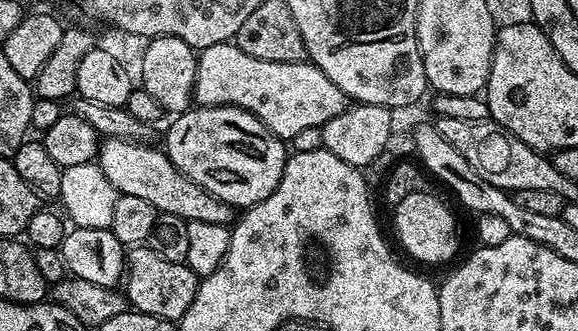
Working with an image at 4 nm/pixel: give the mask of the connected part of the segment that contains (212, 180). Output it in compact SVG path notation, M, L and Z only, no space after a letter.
M195 106L172 120L175 121L167 128L165 145L168 158L177 170L212 192L218 200L245 210L264 200L277 186L288 149L283 149L284 141L272 134L252 112L230 106Z

